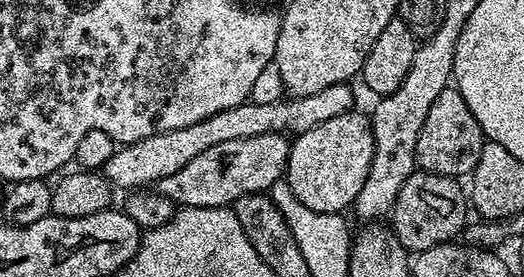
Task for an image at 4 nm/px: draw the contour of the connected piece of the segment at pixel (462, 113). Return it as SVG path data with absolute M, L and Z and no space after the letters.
M448 87L440 91L436 103L428 107L428 119L424 119L424 127L420 127L420 139L416 143L417 168L423 173L465 178L474 172L483 144L482 128L468 103L464 103L464 95L460 95L456 87Z

